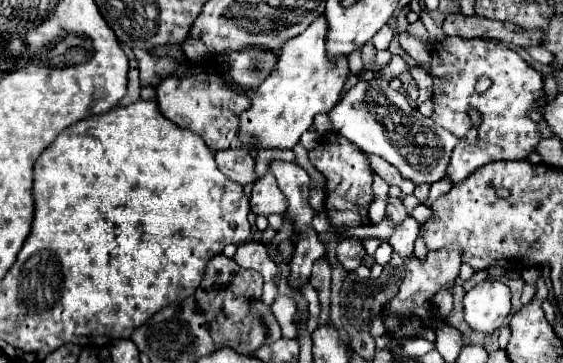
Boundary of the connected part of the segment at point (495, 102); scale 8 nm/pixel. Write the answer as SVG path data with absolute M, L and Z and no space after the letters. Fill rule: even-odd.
M450 37L446 47L432 47L432 59L434 63L428 69L428 73L434 77L432 119L458 139L458 145L454 147L446 167L446 177L454 185L470 177L486 163L502 159L528 159L528 155L536 151L542 135L538 131L538 123L528 117L528 111L536 109L536 101L544 97L544 79L516 51L490 39ZM480 75L492 79L492 87L486 93L476 93L476 79ZM470 107L482 113L476 143L466 141L466 133L472 129L468 119Z

